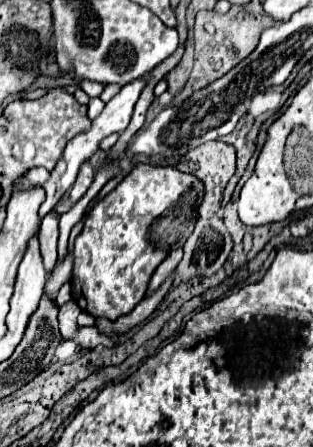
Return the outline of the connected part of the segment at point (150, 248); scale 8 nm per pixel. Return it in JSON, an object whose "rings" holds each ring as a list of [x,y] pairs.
{"rings":[[[137,164],[129,176],[125,176],[113,192],[99,200],[85,216],[85,226],[73,244],[73,300],[79,308],[95,318],[107,318],[115,322],[119,316],[131,312],[147,294],[149,280],[155,268],[167,258],[175,246],[183,246],[191,236],[197,220],[199,198],[203,198],[203,184],[177,168],[157,168],[151,164]]]}

